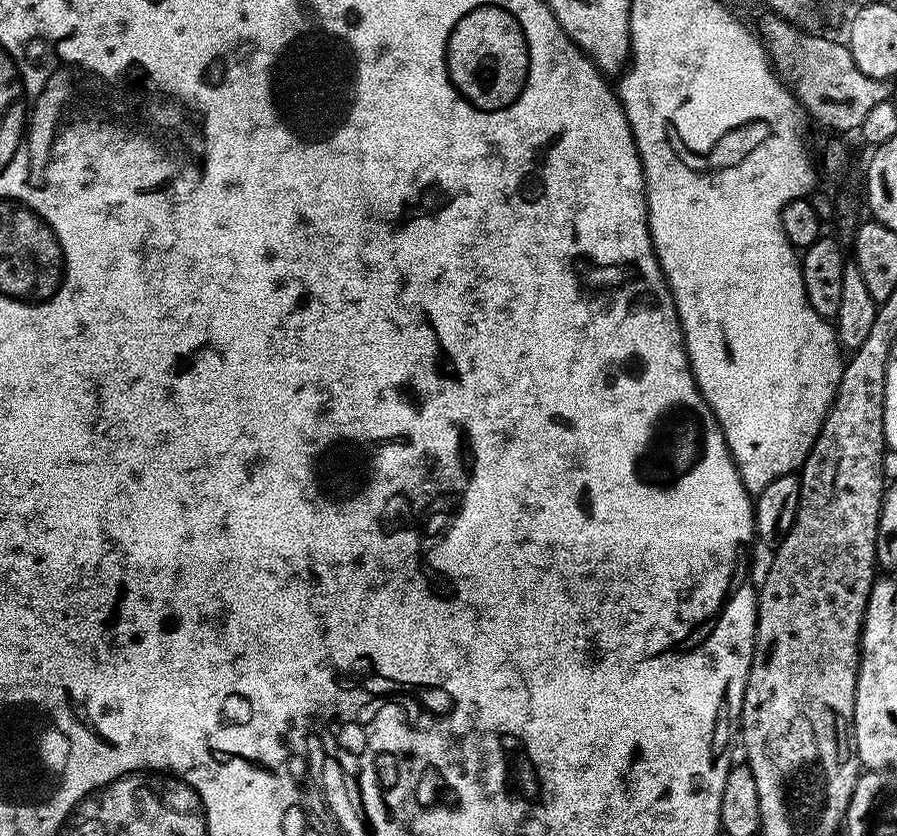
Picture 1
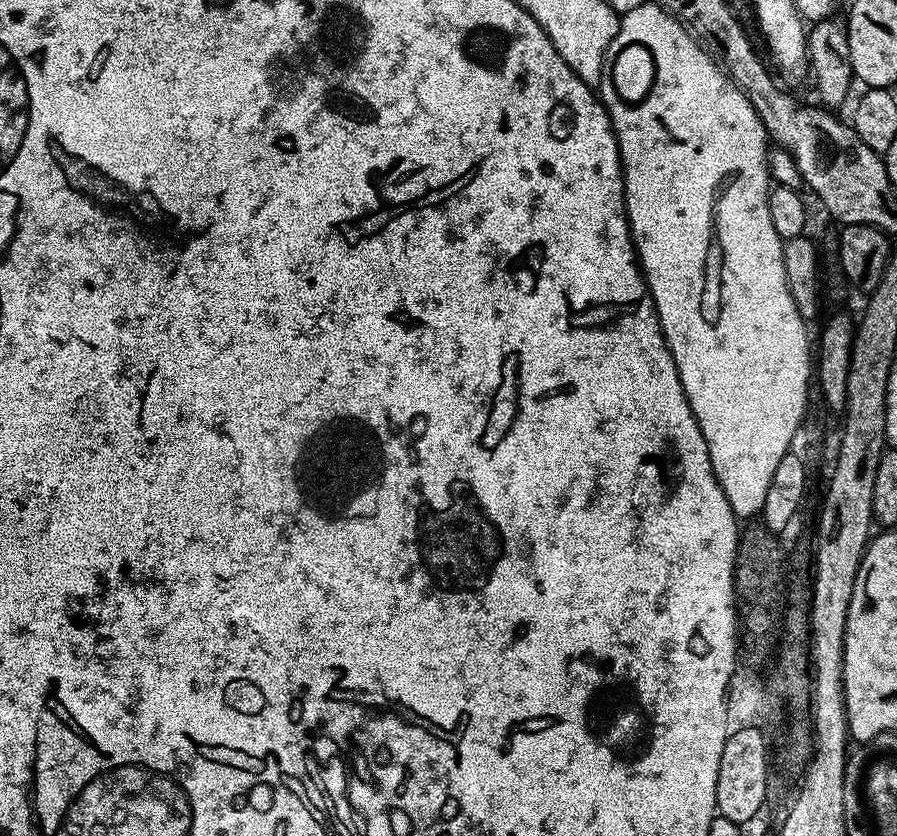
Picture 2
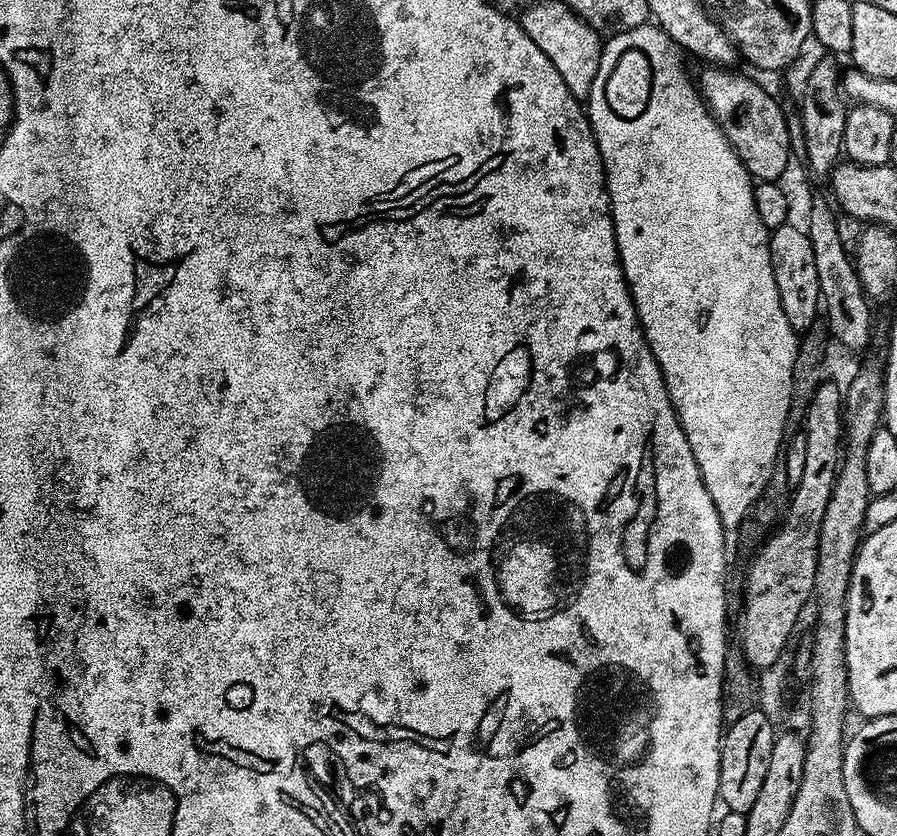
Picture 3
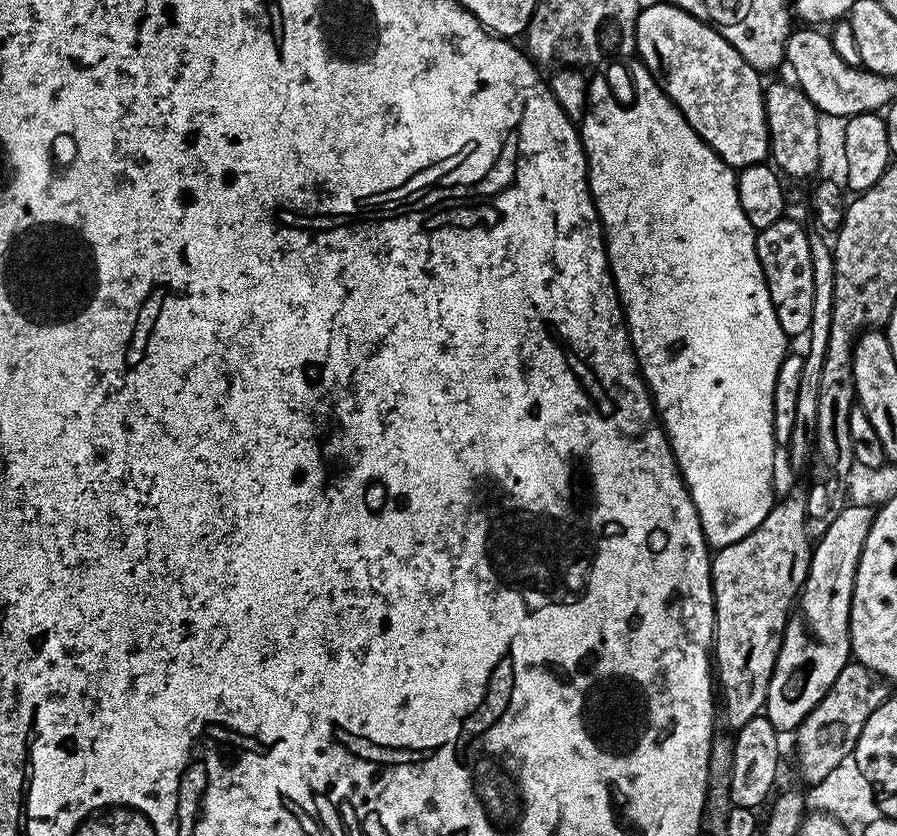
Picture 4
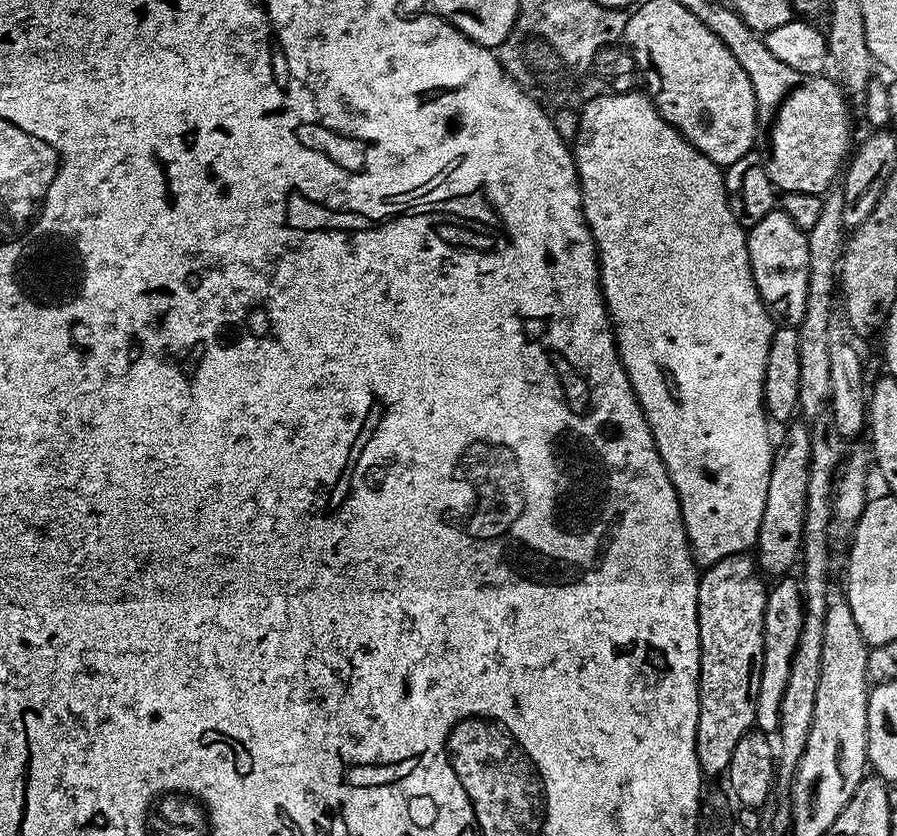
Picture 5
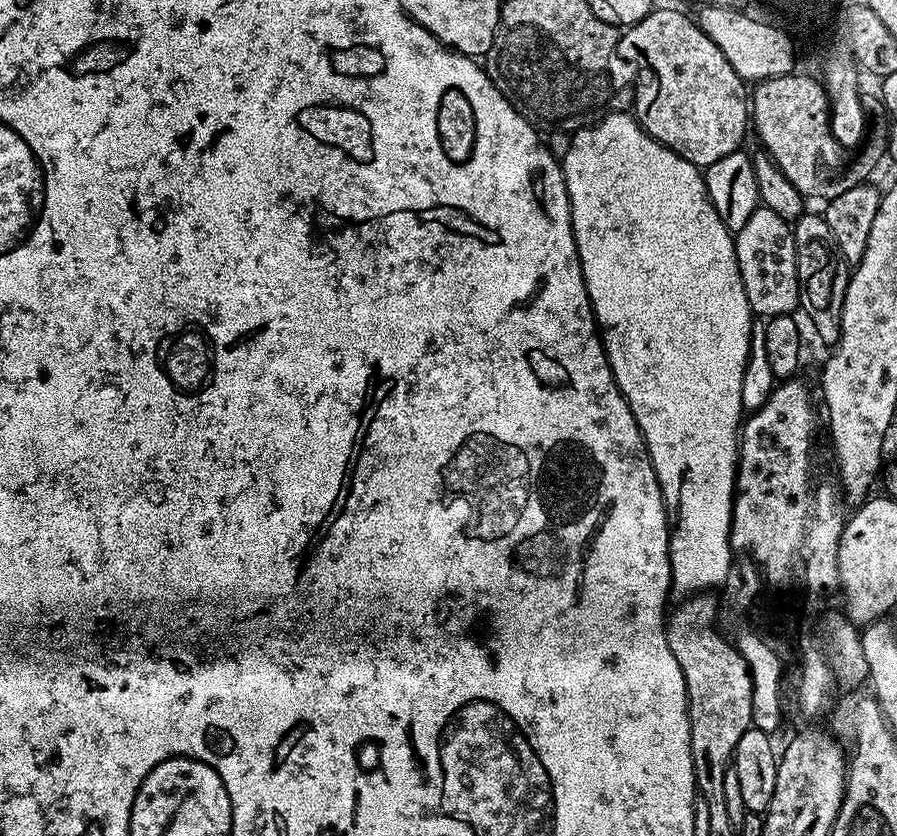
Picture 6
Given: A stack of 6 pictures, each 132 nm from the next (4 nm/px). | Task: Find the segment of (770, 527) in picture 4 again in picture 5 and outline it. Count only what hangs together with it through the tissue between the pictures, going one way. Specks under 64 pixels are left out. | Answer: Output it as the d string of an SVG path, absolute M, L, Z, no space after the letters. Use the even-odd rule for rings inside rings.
M751 555L727 556L700 572L700 709L696 753L705 777L727 773L734 746L756 722L756 699L764 665L764 611L769 589Z

